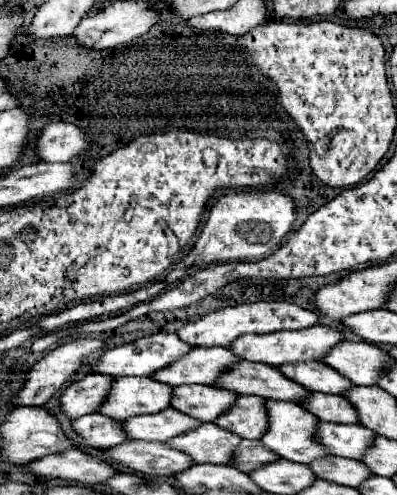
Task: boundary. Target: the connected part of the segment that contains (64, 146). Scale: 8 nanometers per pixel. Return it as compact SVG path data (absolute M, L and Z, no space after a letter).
M48 123L36 139L36 157L46 163L64 163L88 149L86 133L72 123Z

